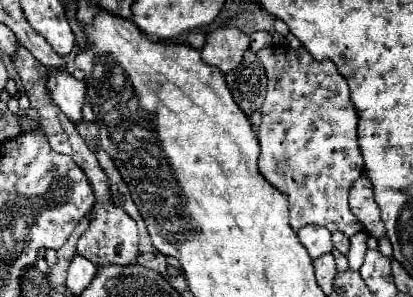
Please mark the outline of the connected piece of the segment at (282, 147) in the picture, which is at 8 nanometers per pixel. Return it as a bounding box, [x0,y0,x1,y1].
[257,46,363,236]

